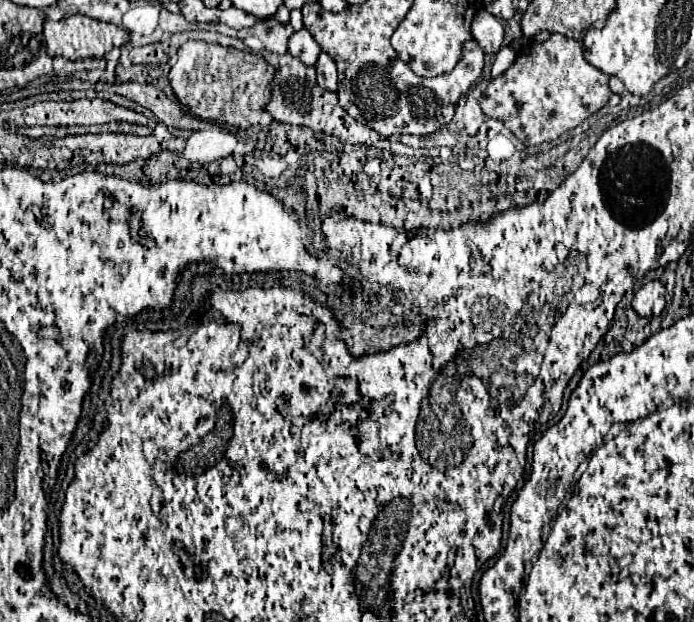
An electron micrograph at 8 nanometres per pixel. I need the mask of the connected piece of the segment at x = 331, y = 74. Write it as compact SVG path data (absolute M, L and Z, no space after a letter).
M321 52L319 60L315 64L315 70L317 70L317 84L325 90L335 92L337 90L337 68L335 68L335 62L331 60L331 56Z

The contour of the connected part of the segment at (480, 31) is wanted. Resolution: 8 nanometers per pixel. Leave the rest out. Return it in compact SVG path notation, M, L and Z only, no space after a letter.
M481 8L475 14L475 20L471 24L471 32L473 32L475 40L479 42L479 46L483 48L483 52L493 52L495 54L503 46L503 26L485 8Z

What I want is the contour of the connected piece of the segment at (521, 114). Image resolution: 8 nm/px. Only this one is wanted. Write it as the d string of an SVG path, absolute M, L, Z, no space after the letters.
M551 34L551 38L541 44L527 42L525 46L521 46L521 54L517 52L513 66L495 80L491 80L489 86L485 88L481 96L481 110L487 118L503 122L525 146L539 146L543 142L557 140L567 130L573 130L575 126L585 122L591 114L603 108L609 102L609 98L611 98L609 76L603 74L599 68L591 66L583 58L581 42L567 38L563 34Z

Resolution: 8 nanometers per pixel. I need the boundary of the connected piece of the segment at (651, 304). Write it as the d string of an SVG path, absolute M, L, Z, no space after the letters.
M659 280L647 282L635 292L633 310L639 316L659 316L665 308L665 286Z

